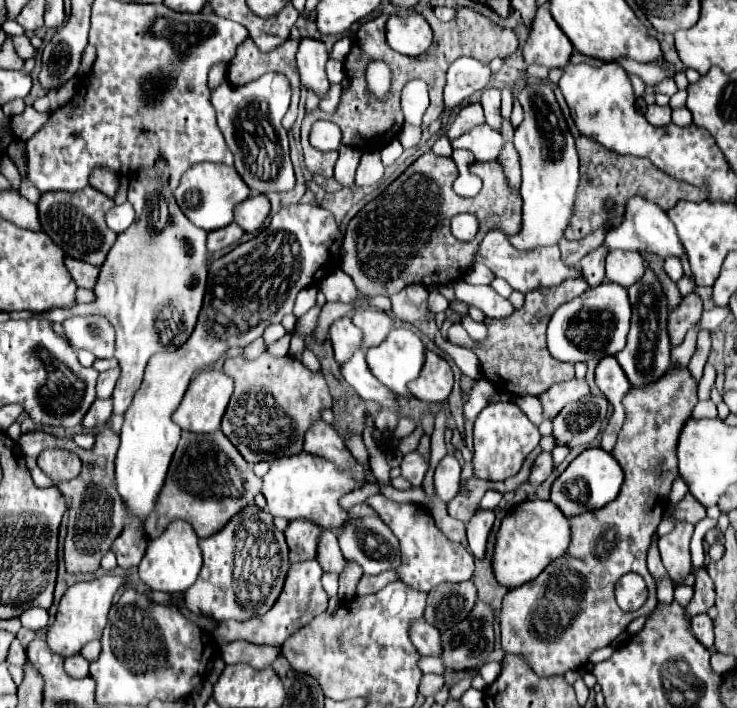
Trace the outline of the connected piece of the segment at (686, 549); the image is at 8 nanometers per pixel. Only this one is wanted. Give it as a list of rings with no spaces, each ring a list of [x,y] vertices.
[[[678,522],[676,528],[658,540],[662,562],[676,582],[686,578],[690,574],[690,538],[694,532],[694,524],[690,522]]]

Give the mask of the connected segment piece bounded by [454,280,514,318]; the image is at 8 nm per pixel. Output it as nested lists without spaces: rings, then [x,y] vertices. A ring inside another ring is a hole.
[[[458,280],[454,284],[454,294],[456,294],[456,300],[476,306],[488,318],[502,318],[514,312],[510,302],[502,298],[498,292],[494,292],[492,286],[472,286],[472,284],[466,284],[464,280]]]

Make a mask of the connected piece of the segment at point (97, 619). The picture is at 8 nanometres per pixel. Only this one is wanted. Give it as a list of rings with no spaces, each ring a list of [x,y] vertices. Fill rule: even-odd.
[[[104,574],[100,578],[94,578],[92,582],[76,582],[72,584],[66,594],[60,600],[58,606],[58,614],[54,624],[48,628],[48,644],[50,648],[68,658],[80,652],[80,648],[84,644],[88,644],[90,640],[96,640],[102,636],[102,630],[106,626],[106,618],[112,606],[112,598],[116,594],[116,590],[122,586],[122,580],[114,574]]]

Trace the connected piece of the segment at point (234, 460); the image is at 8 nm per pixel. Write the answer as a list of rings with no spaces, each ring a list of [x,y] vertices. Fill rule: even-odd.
[[[220,430],[214,434],[182,432],[182,440],[174,452],[156,508],[146,520],[146,534],[148,538],[158,538],[170,522],[184,520],[192,524],[198,538],[208,538],[216,534],[236,512],[252,504],[260,488],[262,480],[256,478],[252,466]]]

